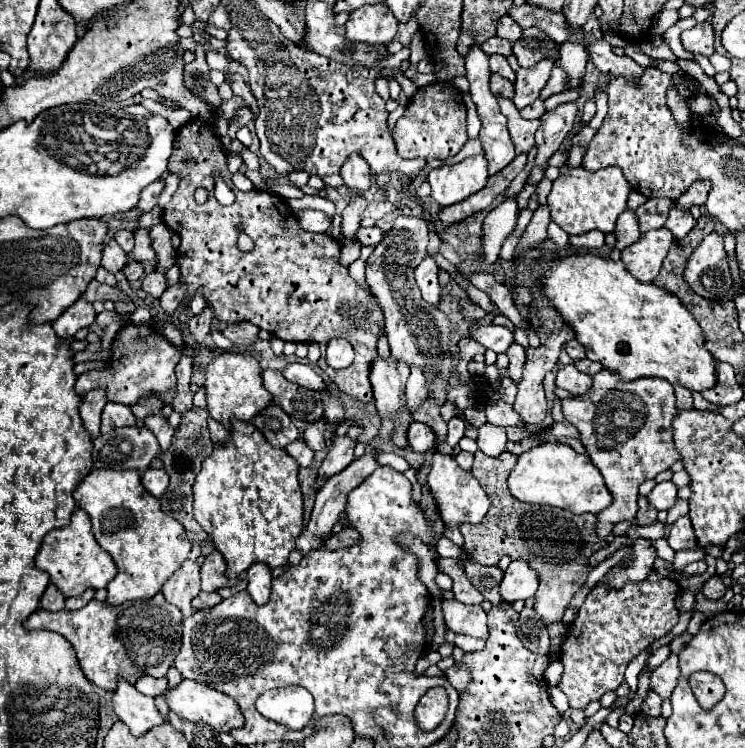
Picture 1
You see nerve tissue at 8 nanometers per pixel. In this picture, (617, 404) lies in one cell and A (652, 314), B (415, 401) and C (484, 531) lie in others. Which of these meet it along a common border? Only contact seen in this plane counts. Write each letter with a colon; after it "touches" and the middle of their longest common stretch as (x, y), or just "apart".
A: touches (638, 378)
B: apart
C: touches (597, 530)

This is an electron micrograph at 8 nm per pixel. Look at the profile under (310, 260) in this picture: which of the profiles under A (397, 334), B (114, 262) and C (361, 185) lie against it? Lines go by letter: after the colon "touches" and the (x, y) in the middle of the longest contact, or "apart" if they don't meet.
A: touches (378, 305)
B: apart
C: apart

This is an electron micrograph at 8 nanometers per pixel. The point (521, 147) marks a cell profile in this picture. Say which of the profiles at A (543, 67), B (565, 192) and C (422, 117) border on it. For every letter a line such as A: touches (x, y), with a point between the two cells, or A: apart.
A: touches (515, 105)
B: apart
C: apart

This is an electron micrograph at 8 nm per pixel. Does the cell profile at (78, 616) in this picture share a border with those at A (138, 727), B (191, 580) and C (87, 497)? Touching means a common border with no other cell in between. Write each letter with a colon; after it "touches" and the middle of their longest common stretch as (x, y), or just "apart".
A: touches (126, 681)
B: touches (172, 603)
C: touches (131, 600)

